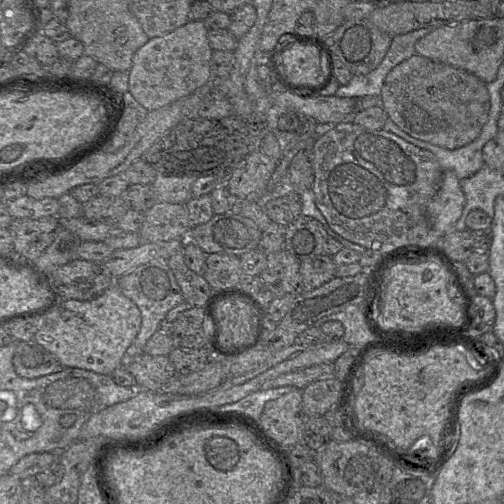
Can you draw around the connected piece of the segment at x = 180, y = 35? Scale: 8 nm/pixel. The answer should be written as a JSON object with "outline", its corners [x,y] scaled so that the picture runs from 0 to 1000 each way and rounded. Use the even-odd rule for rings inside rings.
{"outline":[[[375,40],[363,52],[298,75],[264,109],[256,139],[254,190],[284,222],[296,222],[363,194],[419,163],[417,121],[423,97],[403,40]]]}

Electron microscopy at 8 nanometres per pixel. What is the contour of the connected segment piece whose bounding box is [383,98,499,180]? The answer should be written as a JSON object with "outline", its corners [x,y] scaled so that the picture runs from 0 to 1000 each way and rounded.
{"outline":[[[972,194],[970,230],[950,268],[931,286],[907,296],[877,294],[821,274],[796,258],[774,234],[766,238],[760,256],[831,294],[853,300],[867,313],[877,339],[897,337],[909,355],[917,357],[935,351],[960,329],[956,296],[990,258],[986,242],[982,242],[982,228],[978,228],[976,200],[978,196]]]}

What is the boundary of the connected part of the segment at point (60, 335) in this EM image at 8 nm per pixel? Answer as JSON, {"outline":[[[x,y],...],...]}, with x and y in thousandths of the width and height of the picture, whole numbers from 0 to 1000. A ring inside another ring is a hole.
{"outline":[[[230,563],[181,595],[125,595],[111,599],[77,629],[77,651],[65,675],[105,702],[125,728],[149,728],[194,742],[220,744],[250,714],[250,696],[280,649],[280,619]]]}

